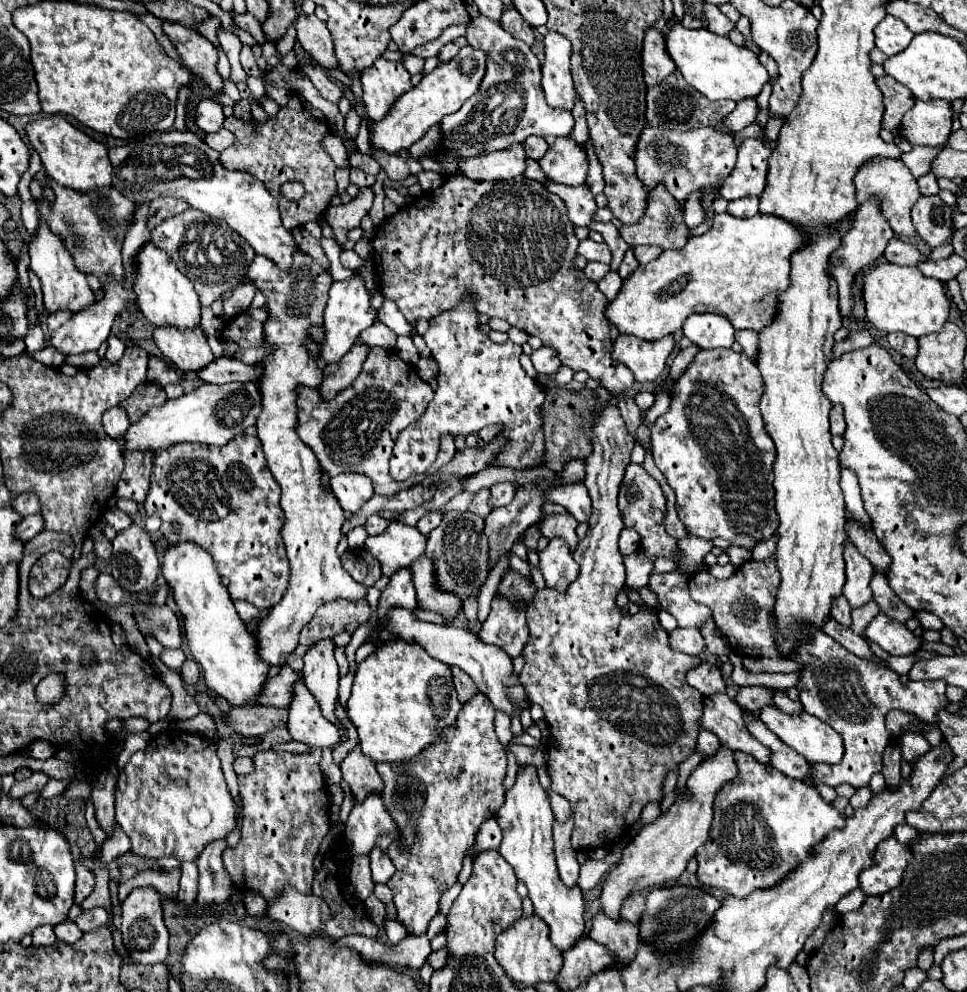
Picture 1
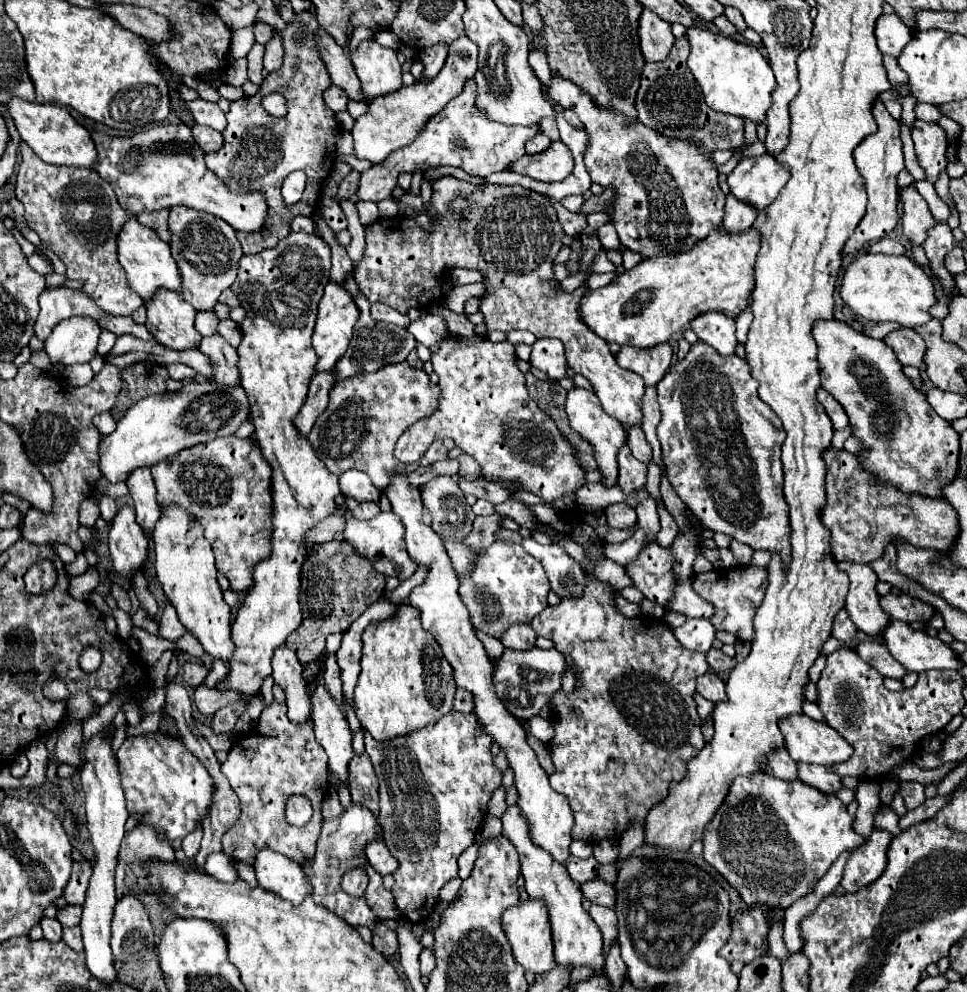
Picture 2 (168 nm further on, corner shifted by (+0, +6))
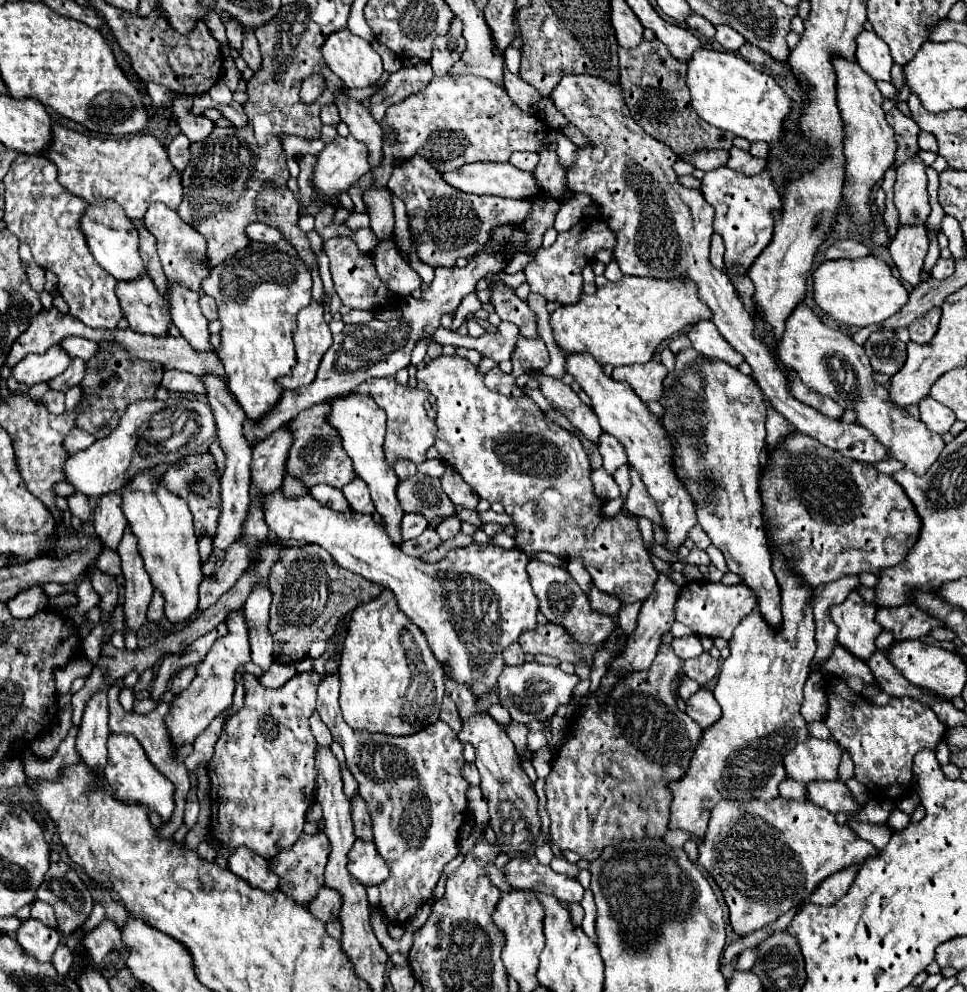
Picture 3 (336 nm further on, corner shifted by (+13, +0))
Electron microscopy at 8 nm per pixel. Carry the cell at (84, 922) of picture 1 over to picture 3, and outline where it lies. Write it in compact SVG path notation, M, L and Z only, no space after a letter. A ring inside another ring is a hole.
M35 901L35 903L33 903L33 907L31 907L31 917L43 921L45 925L49 925L49 927L53 927L53 929L57 929L55 911L53 911L49 905L41 903L41 901Z

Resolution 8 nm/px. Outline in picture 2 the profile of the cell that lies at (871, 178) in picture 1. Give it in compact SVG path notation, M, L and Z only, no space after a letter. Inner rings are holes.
M914 187L902 189L900 197L904 199L904 213L902 213L904 235L914 245L922 245L926 241L928 229L934 227L934 219L928 209L928 203L920 197L920 193Z

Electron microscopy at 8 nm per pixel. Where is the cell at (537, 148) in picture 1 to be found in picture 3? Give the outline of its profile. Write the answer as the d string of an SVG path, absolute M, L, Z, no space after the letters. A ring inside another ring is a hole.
M517 151L509 159L511 165L515 165L517 169L523 169L523 171L533 171L537 161L539 161L539 155L537 153L527 153L527 151Z

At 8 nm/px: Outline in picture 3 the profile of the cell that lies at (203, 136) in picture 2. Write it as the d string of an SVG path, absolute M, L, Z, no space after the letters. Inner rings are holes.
M179 133L179 135L177 135L177 137L167 145L169 161L173 163L175 169L183 171L183 169L187 167L189 159L191 159L191 155L189 155L189 147L191 147L191 141L189 141L183 133Z

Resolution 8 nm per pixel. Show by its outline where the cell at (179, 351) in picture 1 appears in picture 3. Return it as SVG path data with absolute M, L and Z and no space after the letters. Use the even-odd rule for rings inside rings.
M149 277L141 281L119 281L117 297L123 309L123 317L135 333L167 337L171 327L169 301L161 295Z

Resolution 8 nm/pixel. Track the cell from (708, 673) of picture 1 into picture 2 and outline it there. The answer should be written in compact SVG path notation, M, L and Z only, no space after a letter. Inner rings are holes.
M706 673L702 677L698 677L698 685L696 691L712 701L712 703L720 703L722 699L726 699L726 689L724 689L724 681L716 675L716 673Z

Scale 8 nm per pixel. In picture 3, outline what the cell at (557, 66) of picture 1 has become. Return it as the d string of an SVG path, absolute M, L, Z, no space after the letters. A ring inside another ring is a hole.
M569 75L553 89L551 99L567 121L589 139L589 145L577 147L567 183L573 193L587 193L591 201L601 207L609 229L617 239L613 255L621 271L625 275L657 279L675 279L685 275L697 281L699 297L713 311L711 321L719 333L751 365L753 379L763 389L763 395L797 427L797 431L815 437L825 447L855 461L873 463L887 459L887 449L877 443L867 429L861 429L861 425L843 425L841 421L833 421L791 397L773 355L753 337L753 321L735 293L731 279L709 261L713 205L705 201L701 191L683 187L677 181L679 177L673 171L673 163L679 159L677 153L661 141L655 141L633 121L625 101L621 101L621 87L597 81L597 77Z

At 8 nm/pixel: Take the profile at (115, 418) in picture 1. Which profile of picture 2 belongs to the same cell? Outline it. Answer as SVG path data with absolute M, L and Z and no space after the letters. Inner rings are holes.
M106 411L106 413L100 413L100 415L94 417L94 427L98 429L100 435L108 435L108 433L112 433L116 429L116 423L114 423L112 415Z

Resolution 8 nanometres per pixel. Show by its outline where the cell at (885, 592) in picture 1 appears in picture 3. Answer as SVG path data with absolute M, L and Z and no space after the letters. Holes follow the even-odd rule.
M901 605L901 607L889 607L877 609L877 623L891 631L895 639L919 639L927 635L933 627L941 627L943 623L925 611L921 611L917 605Z

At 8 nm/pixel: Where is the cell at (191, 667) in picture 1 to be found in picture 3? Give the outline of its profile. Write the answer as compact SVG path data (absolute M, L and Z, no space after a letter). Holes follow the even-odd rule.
M183 667L181 671L177 671L175 675L173 675L173 679L171 679L171 689L173 689L173 693L181 693L181 691L185 691L187 687L189 687L189 683L193 681L193 677L195 677L195 667Z

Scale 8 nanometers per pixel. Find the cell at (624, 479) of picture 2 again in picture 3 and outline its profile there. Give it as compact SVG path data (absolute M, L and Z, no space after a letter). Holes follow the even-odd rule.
M607 433L601 435L599 453L601 453L601 457L603 457L603 469L605 469L607 473L615 473L621 465L627 463L627 461L625 461L627 453L625 453L623 445L621 445L615 437L611 437L611 435L607 435Z

